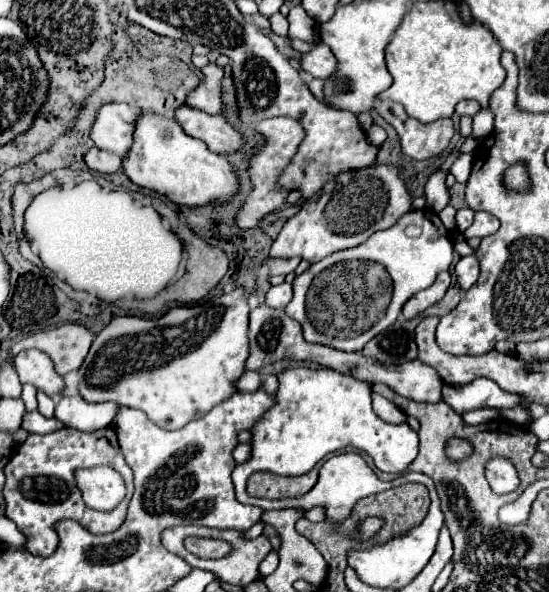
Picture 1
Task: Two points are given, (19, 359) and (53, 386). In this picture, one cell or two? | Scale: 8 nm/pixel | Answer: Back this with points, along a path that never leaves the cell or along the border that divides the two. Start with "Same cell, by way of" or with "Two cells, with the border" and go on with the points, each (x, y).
Same cell, by way of (40, 371)

